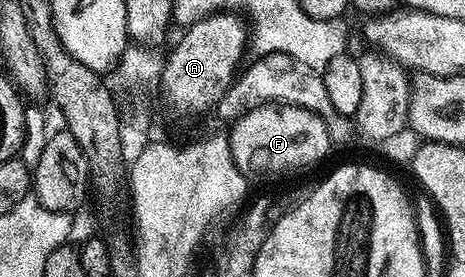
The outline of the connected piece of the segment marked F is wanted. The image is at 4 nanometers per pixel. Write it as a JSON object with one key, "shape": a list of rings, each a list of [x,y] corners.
{"shape":[[[287,103],[267,105],[250,111],[231,127],[234,128],[228,131],[228,138],[232,149],[232,161],[236,161],[236,169],[240,169],[240,173],[247,177],[266,175],[269,171],[294,171],[297,167],[310,167],[313,163],[320,162],[329,153],[330,142],[332,142],[326,123],[316,113]]]}

